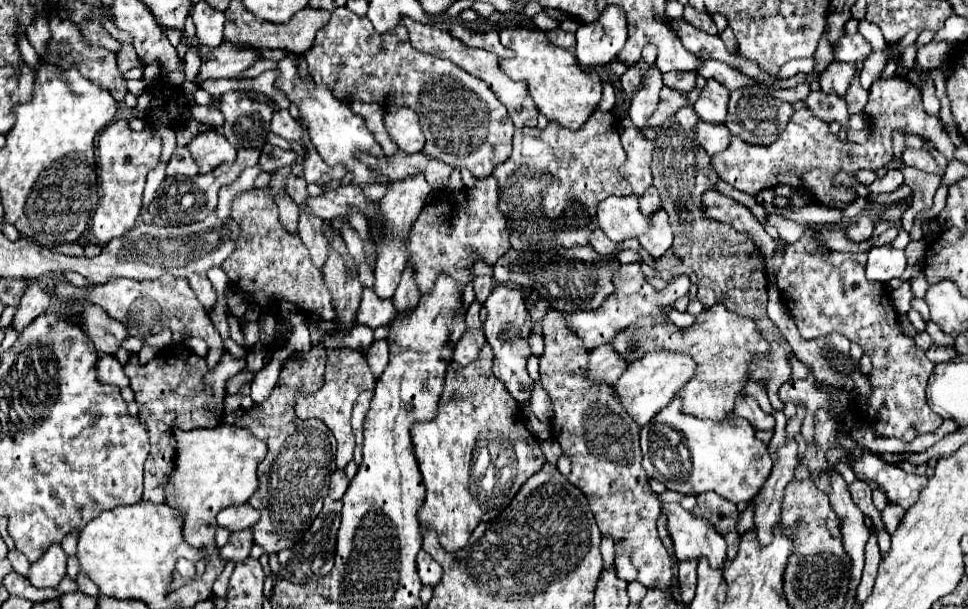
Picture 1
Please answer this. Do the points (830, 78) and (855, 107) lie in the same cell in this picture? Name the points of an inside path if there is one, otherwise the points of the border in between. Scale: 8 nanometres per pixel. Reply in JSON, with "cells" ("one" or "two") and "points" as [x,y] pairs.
{"cells":"two","points":[[844,97],[856,75],[855,62]]}

